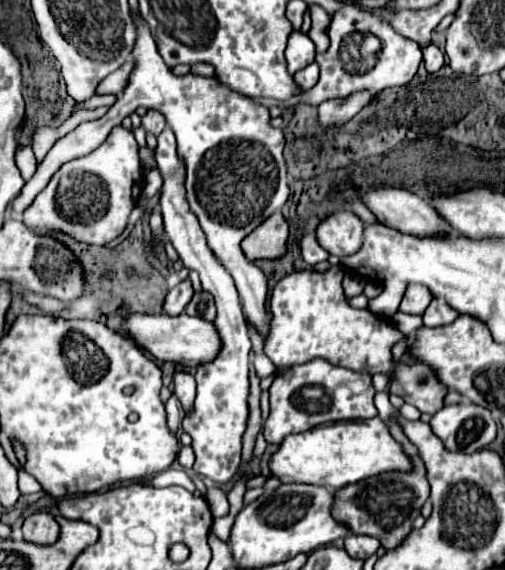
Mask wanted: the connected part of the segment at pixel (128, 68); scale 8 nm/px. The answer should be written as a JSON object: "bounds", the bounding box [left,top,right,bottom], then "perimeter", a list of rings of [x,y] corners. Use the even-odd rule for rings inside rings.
{"bounds":[98,59,134,95],"perimeter":[[[134,59],[126,61],[126,65],[122,65],[118,71],[110,73],[110,77],[106,77],[102,81],[102,85],[98,85],[98,95],[102,95],[102,93],[120,95],[126,89],[126,85],[130,83],[130,73],[132,71],[134,71]]]}

